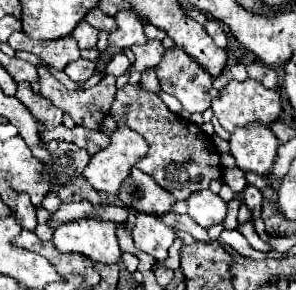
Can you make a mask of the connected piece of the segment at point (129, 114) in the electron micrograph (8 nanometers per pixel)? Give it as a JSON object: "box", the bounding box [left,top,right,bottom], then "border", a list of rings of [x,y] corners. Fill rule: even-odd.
{"box":[109,85,223,201],"border":[[[125,85],[117,91],[117,97],[111,105],[109,113],[119,125],[127,125],[129,129],[143,135],[149,143],[149,153],[137,161],[137,167],[151,175],[163,189],[167,189],[175,199],[183,201],[191,193],[207,189],[209,181],[223,179],[223,165],[219,153],[213,149],[213,143],[207,135],[203,135],[197,125],[185,121],[171,113],[167,105],[153,93],[141,89],[139,85]]]}

